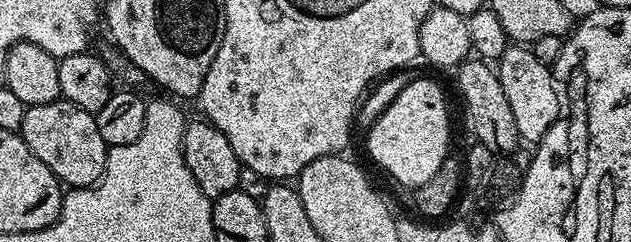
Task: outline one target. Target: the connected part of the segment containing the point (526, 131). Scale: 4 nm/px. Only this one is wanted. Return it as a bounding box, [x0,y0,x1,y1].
[498,46,560,146]

